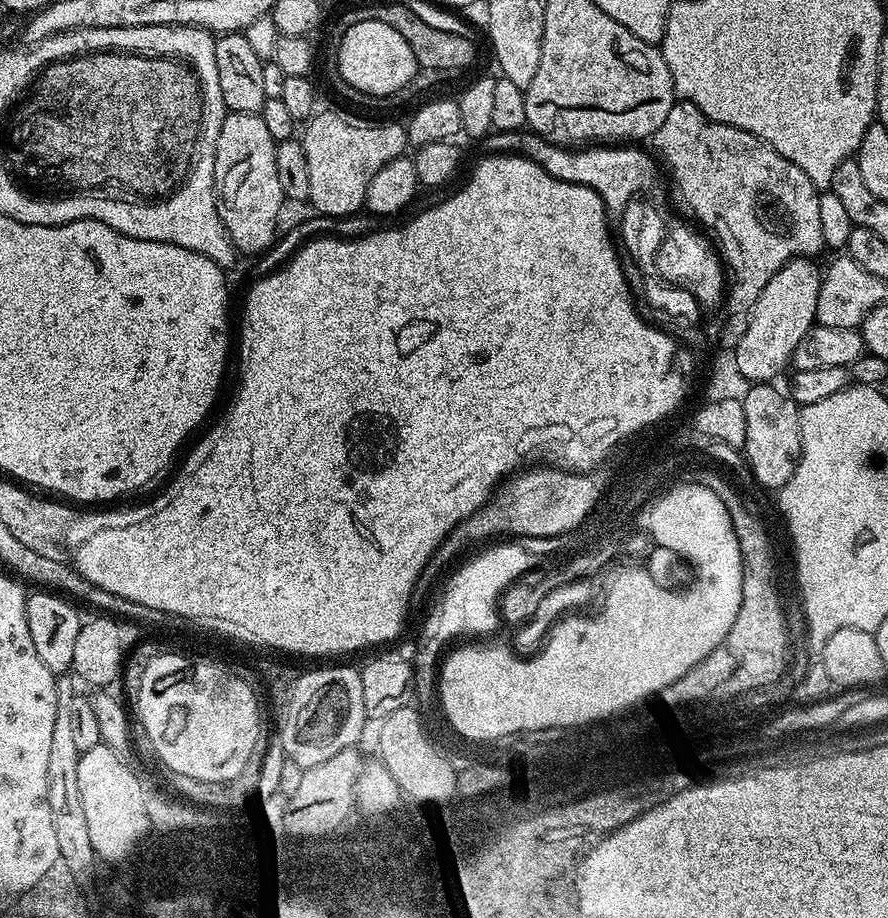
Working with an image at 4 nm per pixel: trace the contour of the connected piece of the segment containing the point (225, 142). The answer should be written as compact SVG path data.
M228 112L218 133L218 146L214 154L214 182L216 183L216 205L218 214L226 226L229 238L237 253L261 254L271 248L278 236L276 223L280 220L280 207L286 204L282 186L278 182L278 169L274 166L277 140L270 138L266 122L254 112Z

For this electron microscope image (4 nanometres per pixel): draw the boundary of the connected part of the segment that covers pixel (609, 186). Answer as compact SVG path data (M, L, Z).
M524 130L489 134L483 137L482 144L485 153L516 153L525 158L535 158L556 180L592 188L604 198L604 207L612 214L620 214L627 203L637 199L642 193L640 191L656 176L656 168L652 165L653 157L639 152L636 149L639 147L636 146L592 146L589 147L592 148L589 152L580 152L584 150L569 150L567 147L545 142L541 137Z

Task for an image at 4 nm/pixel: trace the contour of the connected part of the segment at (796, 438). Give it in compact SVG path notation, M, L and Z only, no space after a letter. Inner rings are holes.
M756 382L742 396L746 410L746 442L743 455L748 455L752 476L764 488L779 490L796 473L796 461L800 458L800 408L791 395L776 389L772 382Z

